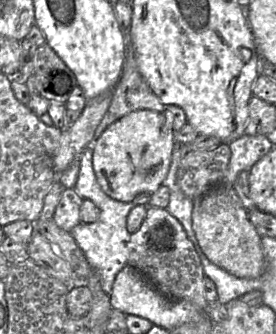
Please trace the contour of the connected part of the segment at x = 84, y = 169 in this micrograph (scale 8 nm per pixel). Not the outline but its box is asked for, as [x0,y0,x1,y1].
[71,148,151,294]

